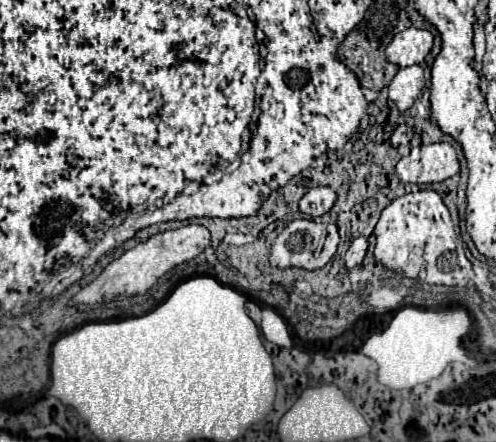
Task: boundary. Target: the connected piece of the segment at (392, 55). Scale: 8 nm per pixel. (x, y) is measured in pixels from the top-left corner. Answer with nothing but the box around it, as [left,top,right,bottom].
[386,27,432,67]

